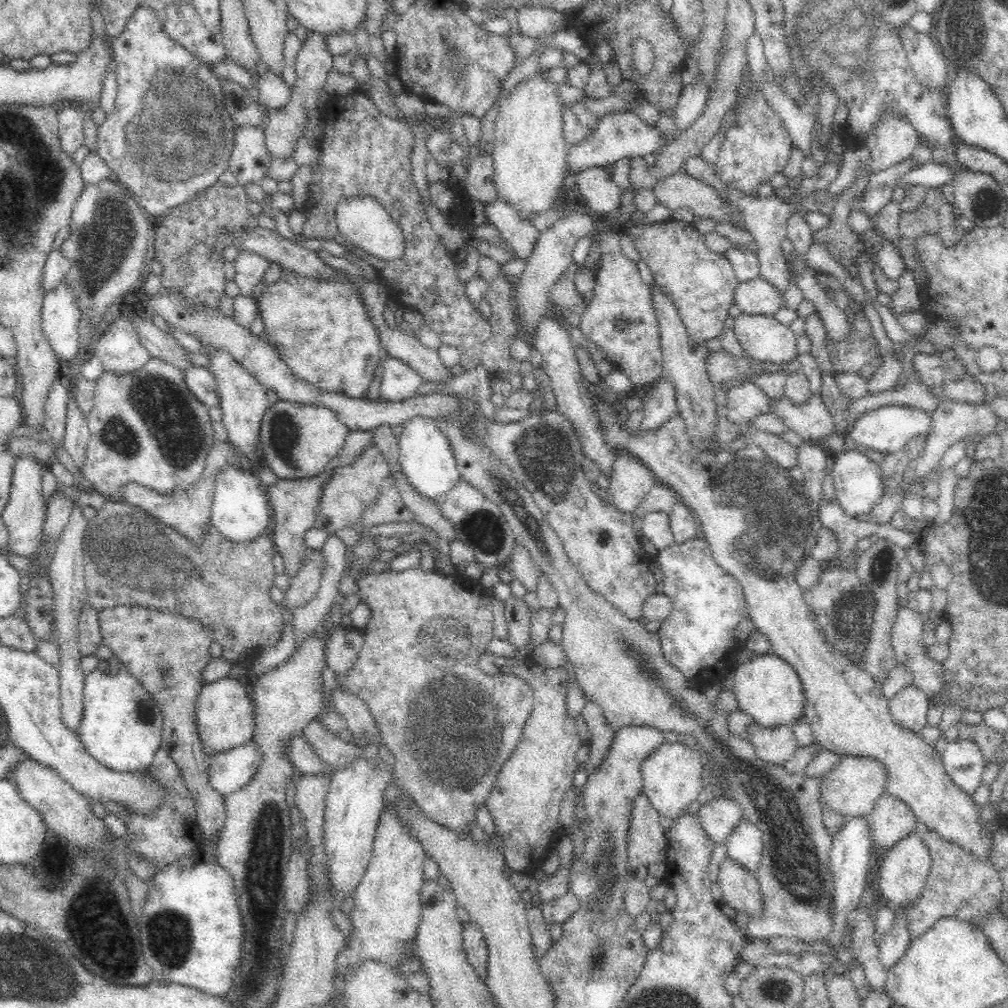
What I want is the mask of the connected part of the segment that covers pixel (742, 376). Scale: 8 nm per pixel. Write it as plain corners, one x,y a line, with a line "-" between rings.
711,351
706,358
706,372
712,383
732,384
734,380
746,380
752,372
764,374
760,366
762,362
749,356
733,356
732,352

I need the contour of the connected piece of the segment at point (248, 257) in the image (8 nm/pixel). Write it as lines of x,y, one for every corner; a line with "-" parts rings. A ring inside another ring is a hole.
240,251
234,261
233,281
238,285
240,294
252,294
254,287
260,282
269,267
269,261
260,255

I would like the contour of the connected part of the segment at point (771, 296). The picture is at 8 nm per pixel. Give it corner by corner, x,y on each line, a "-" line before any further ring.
758,277
738,283
733,304
736,304
742,315
774,316
783,306
783,294
769,281

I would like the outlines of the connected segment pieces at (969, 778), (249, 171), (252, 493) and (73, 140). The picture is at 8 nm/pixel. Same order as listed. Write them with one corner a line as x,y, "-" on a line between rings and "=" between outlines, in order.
968,739
950,741
940,753
950,779
964,792
974,794
987,767
978,745
=
254,125
237,127
228,169
236,175
238,185
258,183
267,174
269,160
263,128
=
226,466
218,472
214,481
213,503
211,506
211,524
217,532
231,542
252,542
254,538
265,534
270,516
267,494
263,484
254,472
245,467
=
61,104
58,108
59,139
62,150
68,156
74,156
84,143
84,112
78,104

